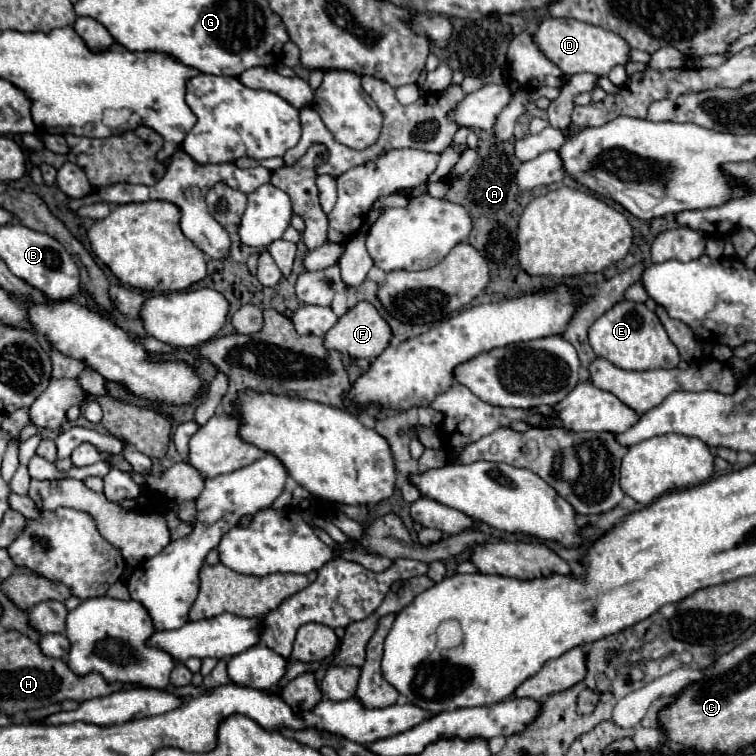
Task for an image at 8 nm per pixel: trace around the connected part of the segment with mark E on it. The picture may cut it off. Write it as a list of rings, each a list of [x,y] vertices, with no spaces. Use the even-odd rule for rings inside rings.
[[[621,300],[589,328],[589,344],[597,356],[603,356],[613,366],[623,370],[655,370],[655,368],[677,368],[681,362],[677,346],[669,340],[657,314],[647,310],[641,302]]]

